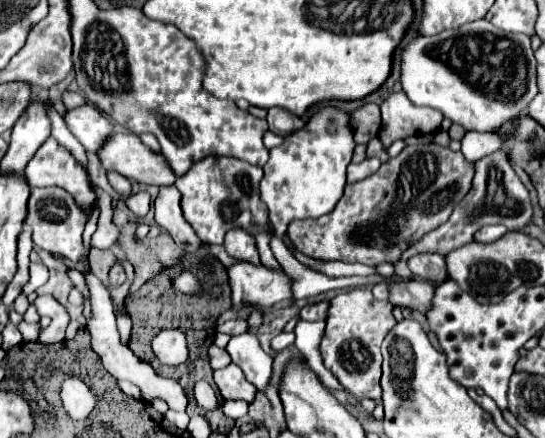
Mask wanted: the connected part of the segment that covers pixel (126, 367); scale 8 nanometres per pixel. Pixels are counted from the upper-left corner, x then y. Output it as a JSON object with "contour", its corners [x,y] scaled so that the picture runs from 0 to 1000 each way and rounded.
{"contour":[[[156,632],[160,651],[167,651],[167,792],[171,801],[182,811],[182,820],[189,824],[189,838],[211,861],[211,865],[233,865],[244,879],[255,884],[259,893],[259,911],[277,920],[281,911],[299,911],[310,934],[321,938],[339,938],[343,929],[343,906],[336,884],[321,870],[321,865],[303,865],[292,861],[281,838],[259,820],[251,820],[237,792],[226,792],[218,783],[218,756],[215,756],[215,724],[207,715],[207,696],[200,683],[196,660],[185,651],[185,642],[178,632]]]}

